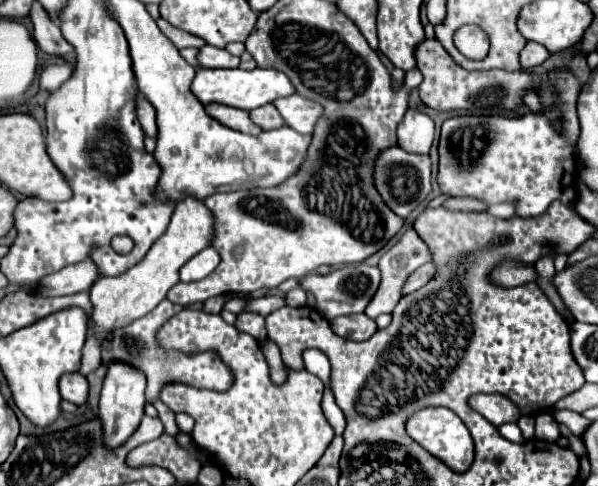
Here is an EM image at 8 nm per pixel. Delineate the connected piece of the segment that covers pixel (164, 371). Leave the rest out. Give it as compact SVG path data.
M162 300L150 314L146 314L144 318L132 322L126 328L116 330L114 334L108 336L108 340L104 342L104 362L110 360L124 360L140 370L144 370L146 378L148 378L148 388L146 388L146 400L152 402L158 398L160 388L166 382L186 382L190 386L198 386L198 388L210 388L210 390L228 390L232 384L232 374L226 366L222 366L220 358L212 352L202 352L202 354L194 354L194 356L184 356L180 352L164 352L162 348L158 348L156 344L156 330L176 312L180 312L182 306L176 306L168 300Z

